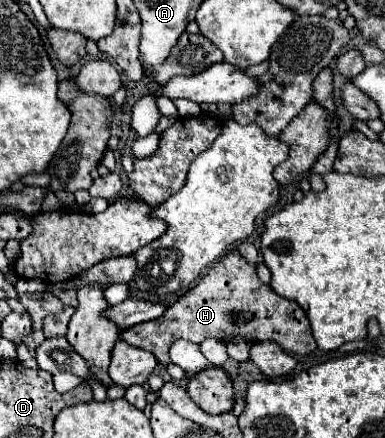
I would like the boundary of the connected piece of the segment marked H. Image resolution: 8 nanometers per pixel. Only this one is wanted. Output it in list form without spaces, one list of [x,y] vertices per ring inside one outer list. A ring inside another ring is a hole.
[[[233,249],[229,251],[221,261],[217,261],[207,275],[185,295],[181,295],[159,319],[145,321],[139,325],[133,325],[121,333],[121,339],[127,341],[133,347],[151,351],[159,363],[169,363],[169,349],[173,341],[177,339],[189,339],[191,343],[201,343],[203,339],[219,339],[219,341],[231,341],[231,339],[243,339],[247,343],[257,341],[275,341],[285,351],[293,355],[307,355],[315,351],[315,341],[311,337],[311,327],[307,313],[297,307],[295,301],[285,299],[277,295],[271,285],[261,283],[257,277],[255,265],[247,263],[245,257]],[[231,311],[247,311],[253,313],[253,319],[243,323],[231,323],[227,315]]]

